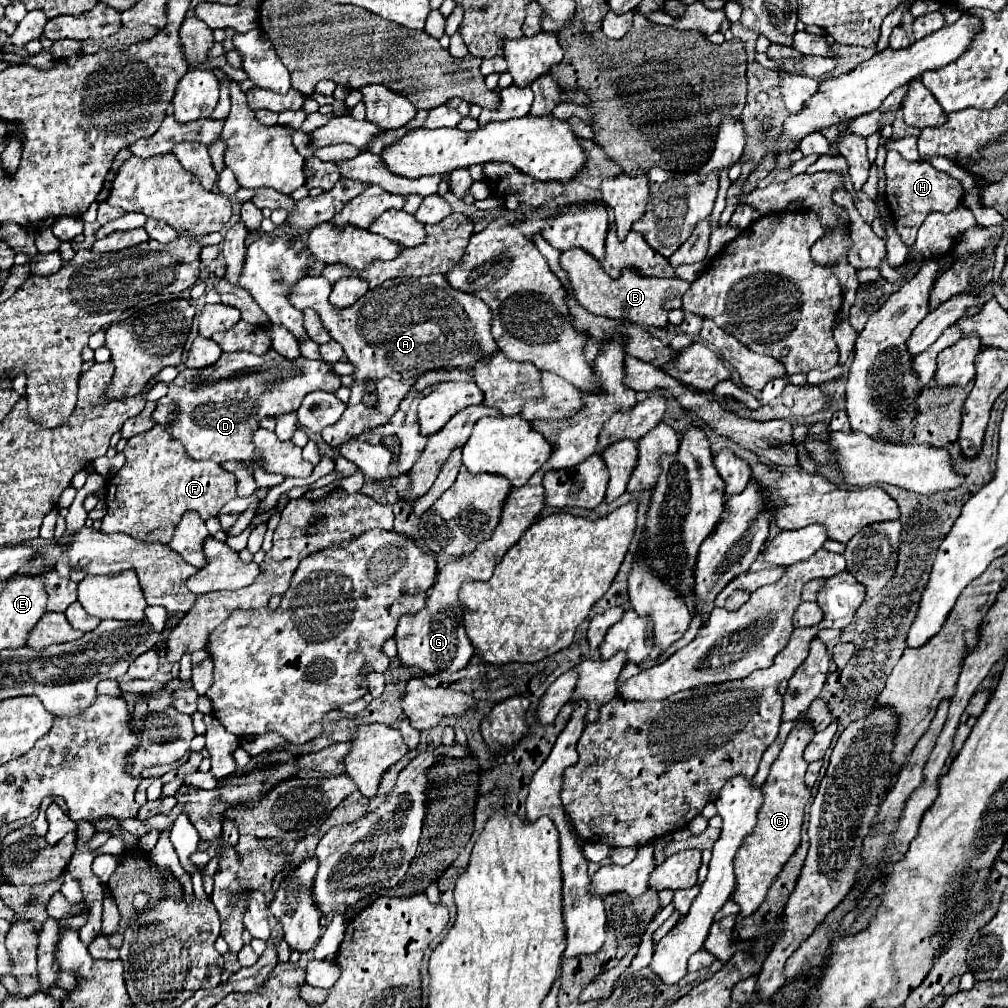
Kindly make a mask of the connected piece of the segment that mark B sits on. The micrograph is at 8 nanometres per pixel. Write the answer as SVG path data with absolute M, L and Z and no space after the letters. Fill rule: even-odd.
M568 249L562 253L562 267L568 271L570 283L574 287L576 301L594 315L604 315L610 319L628 319L644 327L664 329L668 325L668 311L682 307L682 295L688 291L690 283L682 279L654 279L642 277L632 269L624 269L622 277L612 279L602 265L588 257L582 249Z

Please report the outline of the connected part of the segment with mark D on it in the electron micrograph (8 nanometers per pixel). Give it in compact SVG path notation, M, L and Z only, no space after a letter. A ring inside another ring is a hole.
M268 349L264 355L254 355L254 353L222 353L222 357L204 369L184 369L178 373L178 377L170 383L168 395L164 395L154 411L154 421L166 431L178 439L184 447L186 453L196 459L196 461L238 461L242 463L250 473L254 473L256 467L262 465L262 457L258 457L252 435L258 429L258 421L262 417L278 417L284 413L292 413L298 409L302 403L302 397L312 391L330 391L334 393L340 389L340 375L332 371L332 367L324 361L310 361L306 357L300 357L296 361L282 359L274 349Z

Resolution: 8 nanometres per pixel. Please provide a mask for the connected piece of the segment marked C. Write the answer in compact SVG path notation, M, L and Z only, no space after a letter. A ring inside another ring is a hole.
M800 719L792 733L788 735L778 759L770 767L770 775L766 783L762 785L762 809L758 811L758 823L752 835L748 835L742 843L742 847L736 853L734 859L734 871L736 871L736 889L732 893L732 901L738 903L740 915L748 917L758 911L760 903L764 901L770 885L774 883L776 875L784 867L784 863L792 857L792 853L800 845L800 831L804 823L804 809L810 799L810 789L804 785L804 775L808 769L808 763L804 761L804 749L812 741L814 729L810 723Z

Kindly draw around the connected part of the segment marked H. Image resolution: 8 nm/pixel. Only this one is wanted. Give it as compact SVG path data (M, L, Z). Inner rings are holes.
M888 151L884 173L886 173L886 207L894 219L896 231L906 247L914 245L916 231L928 213L932 213L932 211L950 213L952 209L956 209L960 205L962 195L964 195L962 183L958 179L950 177L948 173L936 171L930 163L910 163L910 161L902 159L902 155L898 151Z

